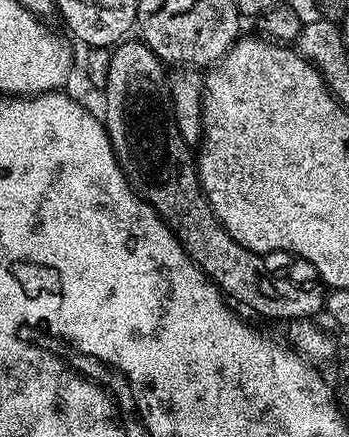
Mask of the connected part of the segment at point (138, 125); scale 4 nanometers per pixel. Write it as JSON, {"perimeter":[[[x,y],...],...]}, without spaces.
{"perimeter":[[[126,38],[112,48],[103,122],[117,163],[133,192],[157,210],[191,261],[195,261],[205,278],[216,283],[222,295],[234,304],[250,307],[265,319],[296,321],[322,314],[327,291],[320,282],[292,283],[281,275],[272,275],[261,260],[264,258],[239,245],[215,217],[197,176],[194,148],[183,141],[175,125],[166,64],[140,38]]]}

